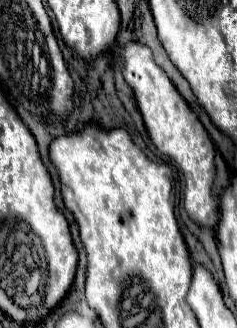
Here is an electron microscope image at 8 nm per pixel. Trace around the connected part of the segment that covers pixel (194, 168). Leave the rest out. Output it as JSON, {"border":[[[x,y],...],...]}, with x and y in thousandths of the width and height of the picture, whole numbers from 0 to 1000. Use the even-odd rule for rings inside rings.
{"border":[[[544,128],[519,146],[519,183],[527,183],[519,232],[570,280],[578,323],[612,366],[629,421],[646,427],[662,457],[688,463],[696,476],[713,476],[772,524],[781,646],[797,652],[797,665],[823,683],[865,689],[865,695],[907,695],[924,677],[924,640],[916,640],[916,616],[890,585],[899,543],[907,543],[907,494],[899,494],[907,451],[899,451],[882,409],[865,402],[865,390],[840,372],[840,360],[823,354],[823,341],[789,323],[789,311],[738,274],[738,262],[722,262],[722,244],[705,238],[705,226],[688,226],[688,213],[671,213],[671,201],[646,183],[637,152],[612,134]]]}

